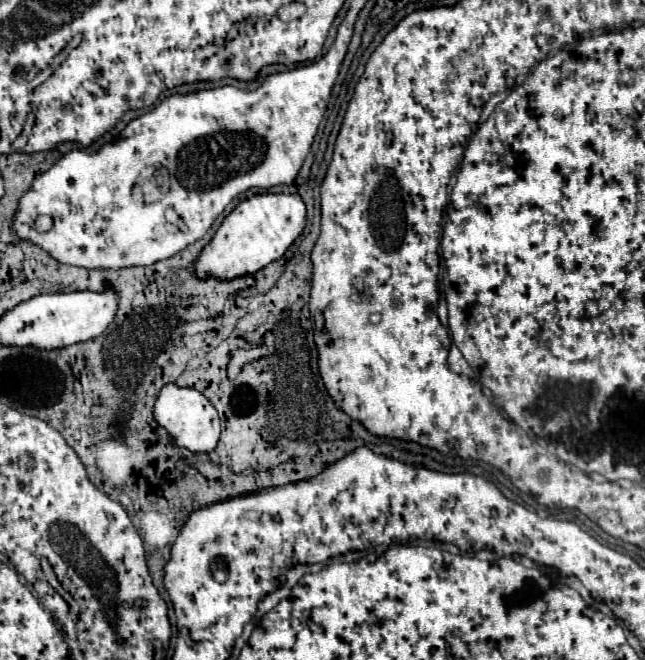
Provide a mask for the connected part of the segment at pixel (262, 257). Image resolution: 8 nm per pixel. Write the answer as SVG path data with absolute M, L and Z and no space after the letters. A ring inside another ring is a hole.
M281 192L251 196L239 202L235 210L225 216L213 240L203 248L195 268L199 268L199 276L203 276L203 272L211 272L211 276L223 276L223 280L243 276L243 272L257 272L285 254L293 240L303 232L305 218L307 210L299 194Z

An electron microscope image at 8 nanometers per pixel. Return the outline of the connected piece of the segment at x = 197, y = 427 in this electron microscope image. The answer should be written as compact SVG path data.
M165 384L155 402L155 420L175 440L177 446L185 446L191 452L213 452L221 432L221 420L213 404L195 388L181 388L177 384Z

